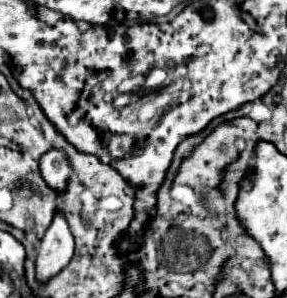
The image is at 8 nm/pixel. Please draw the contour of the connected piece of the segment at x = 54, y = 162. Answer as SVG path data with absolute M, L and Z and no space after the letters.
M50 149L40 157L40 175L50 189L56 193L64 193L68 187L68 179L72 175L72 165L64 151Z

